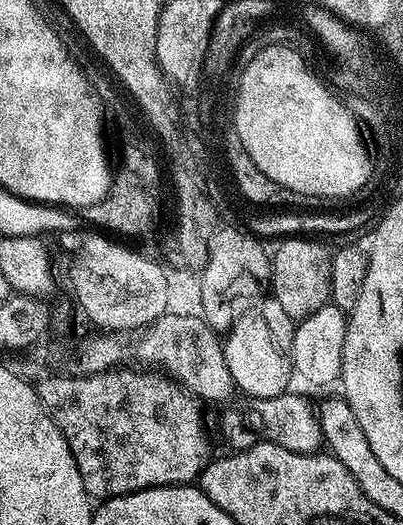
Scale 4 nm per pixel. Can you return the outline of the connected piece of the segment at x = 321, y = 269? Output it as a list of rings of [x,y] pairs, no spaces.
[[[303,236],[283,237],[272,254],[272,278],[274,274],[274,297],[288,312],[288,316],[301,320],[312,316],[316,308],[327,305],[331,301],[331,282],[333,280],[332,250],[329,245],[321,246],[310,238]]]

